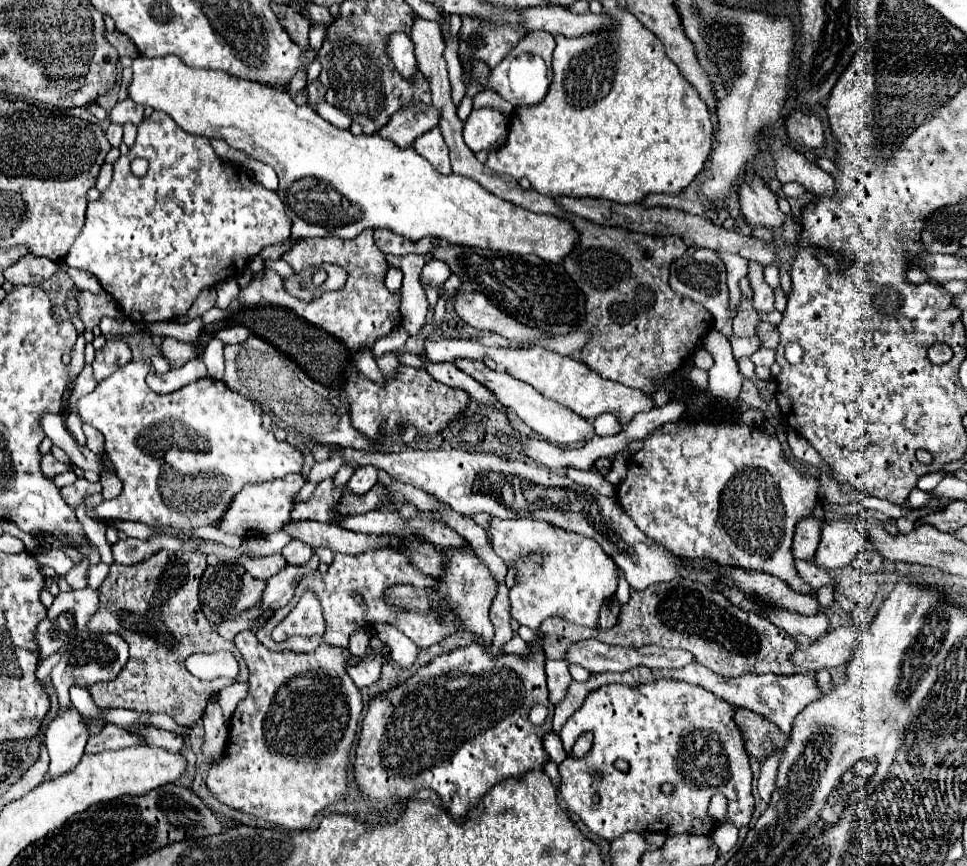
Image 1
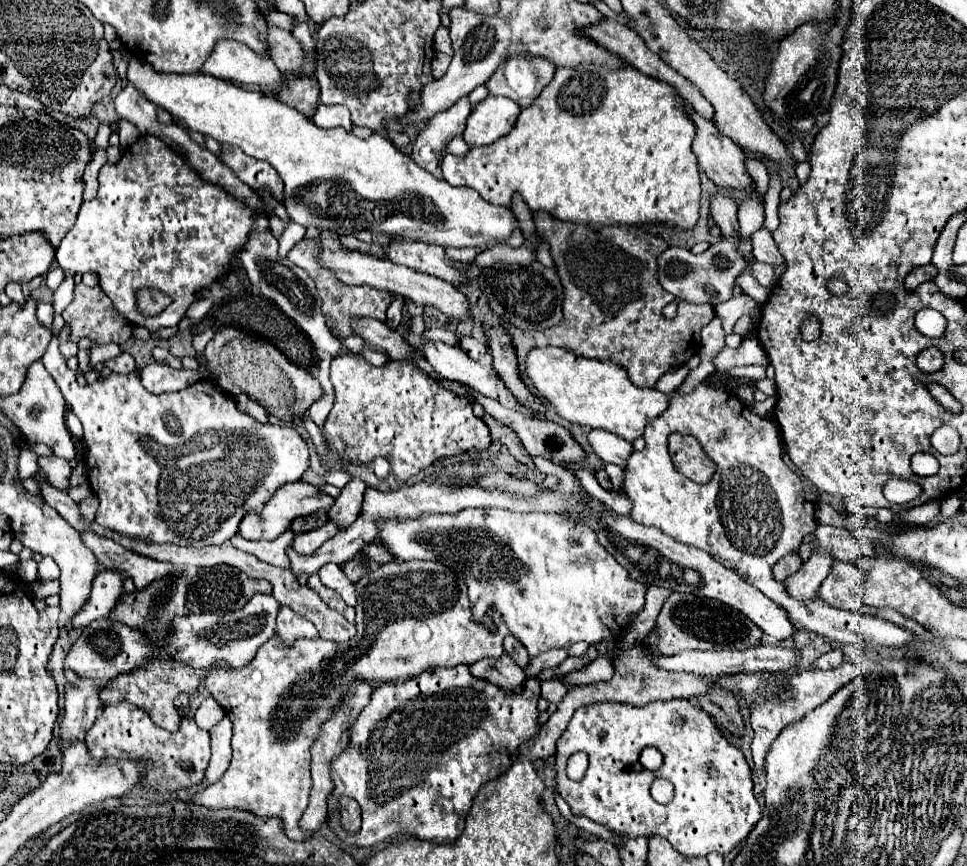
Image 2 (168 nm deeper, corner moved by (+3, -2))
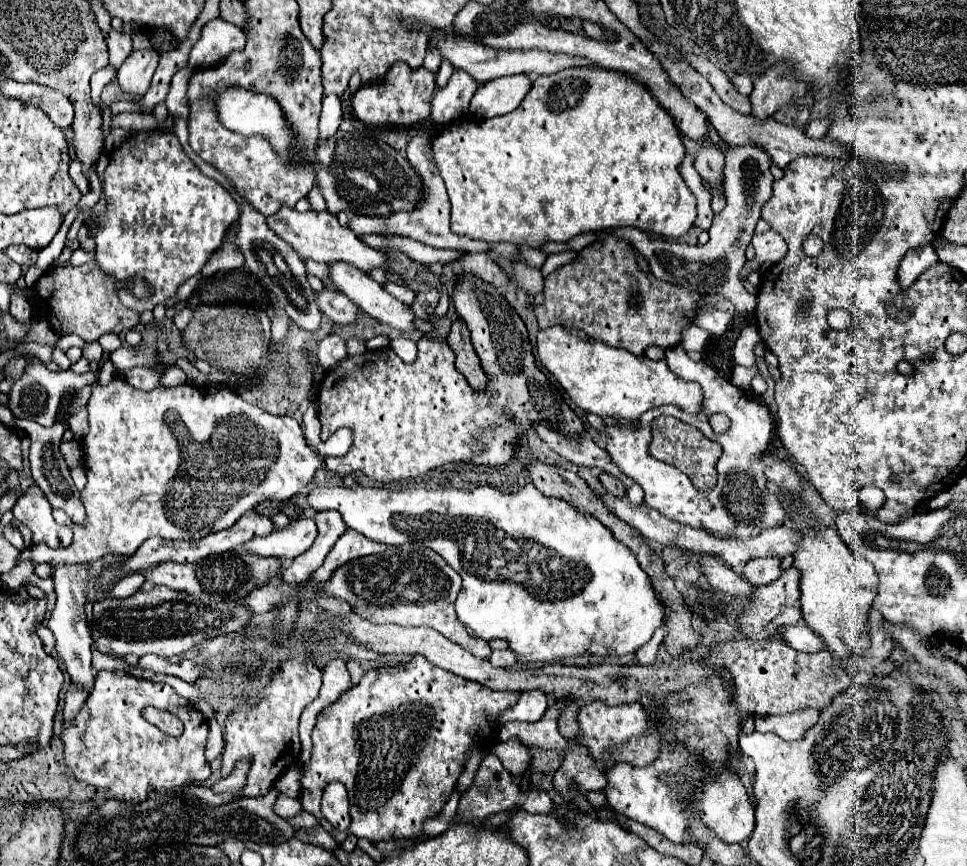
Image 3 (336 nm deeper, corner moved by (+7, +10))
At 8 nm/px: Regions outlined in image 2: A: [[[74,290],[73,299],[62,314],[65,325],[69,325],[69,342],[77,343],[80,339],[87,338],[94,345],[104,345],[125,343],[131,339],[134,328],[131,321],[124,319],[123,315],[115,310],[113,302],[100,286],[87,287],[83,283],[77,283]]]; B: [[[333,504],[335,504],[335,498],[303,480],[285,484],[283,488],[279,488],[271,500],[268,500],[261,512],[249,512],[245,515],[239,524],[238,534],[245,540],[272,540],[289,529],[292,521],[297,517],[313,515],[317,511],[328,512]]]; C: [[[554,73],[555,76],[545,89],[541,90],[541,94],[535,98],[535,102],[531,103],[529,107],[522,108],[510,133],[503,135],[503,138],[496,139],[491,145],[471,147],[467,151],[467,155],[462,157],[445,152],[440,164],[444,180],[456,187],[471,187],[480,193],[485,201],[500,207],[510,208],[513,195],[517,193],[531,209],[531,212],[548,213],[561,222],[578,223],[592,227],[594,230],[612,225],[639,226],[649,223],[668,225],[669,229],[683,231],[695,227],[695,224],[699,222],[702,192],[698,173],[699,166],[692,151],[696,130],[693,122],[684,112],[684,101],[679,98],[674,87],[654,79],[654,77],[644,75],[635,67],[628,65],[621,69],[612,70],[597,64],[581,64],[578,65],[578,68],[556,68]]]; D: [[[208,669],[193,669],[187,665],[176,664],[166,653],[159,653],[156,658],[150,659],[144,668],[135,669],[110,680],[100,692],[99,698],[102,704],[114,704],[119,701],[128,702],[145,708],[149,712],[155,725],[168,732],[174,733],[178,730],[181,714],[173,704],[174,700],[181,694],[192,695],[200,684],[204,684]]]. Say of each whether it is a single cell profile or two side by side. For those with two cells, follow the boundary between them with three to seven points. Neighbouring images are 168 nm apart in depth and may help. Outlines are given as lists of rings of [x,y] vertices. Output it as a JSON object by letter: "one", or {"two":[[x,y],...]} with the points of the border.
{"A":"one","B":"one","C":"one","D":"one"}

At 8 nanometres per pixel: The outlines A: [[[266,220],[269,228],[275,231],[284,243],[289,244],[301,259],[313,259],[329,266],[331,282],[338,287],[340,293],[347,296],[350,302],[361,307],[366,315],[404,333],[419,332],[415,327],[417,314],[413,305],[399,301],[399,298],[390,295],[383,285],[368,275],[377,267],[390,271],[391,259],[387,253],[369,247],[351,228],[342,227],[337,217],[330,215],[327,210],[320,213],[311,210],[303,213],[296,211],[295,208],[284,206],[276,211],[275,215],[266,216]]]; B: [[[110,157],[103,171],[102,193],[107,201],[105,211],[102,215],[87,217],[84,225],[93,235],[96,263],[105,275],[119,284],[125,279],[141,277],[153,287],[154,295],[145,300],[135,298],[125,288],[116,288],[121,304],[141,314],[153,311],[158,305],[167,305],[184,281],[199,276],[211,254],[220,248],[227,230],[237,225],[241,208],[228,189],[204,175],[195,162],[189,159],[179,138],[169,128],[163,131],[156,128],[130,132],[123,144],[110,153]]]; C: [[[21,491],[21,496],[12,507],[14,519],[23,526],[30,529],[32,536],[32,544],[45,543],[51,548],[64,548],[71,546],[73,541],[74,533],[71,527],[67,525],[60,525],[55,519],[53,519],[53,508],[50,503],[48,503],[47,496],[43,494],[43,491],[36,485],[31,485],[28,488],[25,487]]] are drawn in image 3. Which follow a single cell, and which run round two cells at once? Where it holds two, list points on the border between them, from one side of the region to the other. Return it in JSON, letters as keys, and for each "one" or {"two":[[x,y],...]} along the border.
{"A":{"two":[[329,266],[333,262],[344,261],[367,274]]},"B":"one","C":"one"}

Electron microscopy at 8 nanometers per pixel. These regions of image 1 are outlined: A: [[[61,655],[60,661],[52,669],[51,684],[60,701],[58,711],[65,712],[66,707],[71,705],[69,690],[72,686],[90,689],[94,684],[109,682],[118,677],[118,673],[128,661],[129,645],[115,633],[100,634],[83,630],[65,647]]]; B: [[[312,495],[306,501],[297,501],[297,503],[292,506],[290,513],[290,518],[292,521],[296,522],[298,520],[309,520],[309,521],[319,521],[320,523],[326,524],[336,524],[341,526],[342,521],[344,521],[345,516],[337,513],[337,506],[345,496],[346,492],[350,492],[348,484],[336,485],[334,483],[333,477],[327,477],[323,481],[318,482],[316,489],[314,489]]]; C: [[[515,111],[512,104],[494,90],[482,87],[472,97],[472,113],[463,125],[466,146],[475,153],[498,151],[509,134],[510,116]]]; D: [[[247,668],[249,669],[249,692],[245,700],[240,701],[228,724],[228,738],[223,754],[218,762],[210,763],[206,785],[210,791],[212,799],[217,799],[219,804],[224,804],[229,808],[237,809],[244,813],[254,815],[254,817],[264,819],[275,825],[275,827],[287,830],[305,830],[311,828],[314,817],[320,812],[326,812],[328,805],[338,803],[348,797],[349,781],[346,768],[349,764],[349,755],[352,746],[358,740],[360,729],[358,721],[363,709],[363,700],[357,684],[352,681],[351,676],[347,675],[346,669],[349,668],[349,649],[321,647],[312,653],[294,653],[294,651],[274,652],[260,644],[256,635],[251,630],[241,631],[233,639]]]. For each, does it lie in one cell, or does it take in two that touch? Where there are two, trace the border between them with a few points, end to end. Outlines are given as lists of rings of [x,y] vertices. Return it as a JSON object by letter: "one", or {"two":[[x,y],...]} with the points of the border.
{"A":"one","B":"one","C":{"two":[[472,110],[481,107],[495,108],[509,117]]},"D":"one"}

